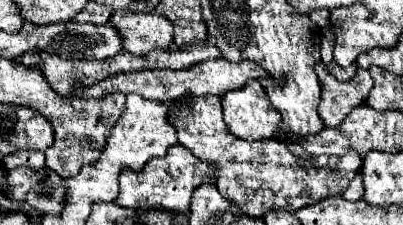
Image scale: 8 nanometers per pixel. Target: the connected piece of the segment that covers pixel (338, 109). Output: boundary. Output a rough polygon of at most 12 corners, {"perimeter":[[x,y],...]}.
{"perimeter":[[323,63],[315,67],[323,89],[319,115],[337,127],[367,99],[367,69],[341,83]]}

